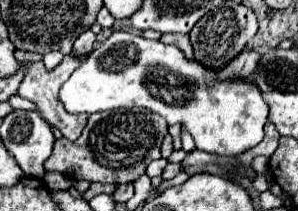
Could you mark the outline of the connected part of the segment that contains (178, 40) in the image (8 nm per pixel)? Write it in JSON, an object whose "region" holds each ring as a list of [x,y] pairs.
{"region":[[[164,34],[160,40],[162,40],[164,44],[174,44],[174,46],[178,46],[178,48],[184,52],[184,56],[192,58],[192,46],[190,46],[188,36],[184,36],[184,34]]]}

